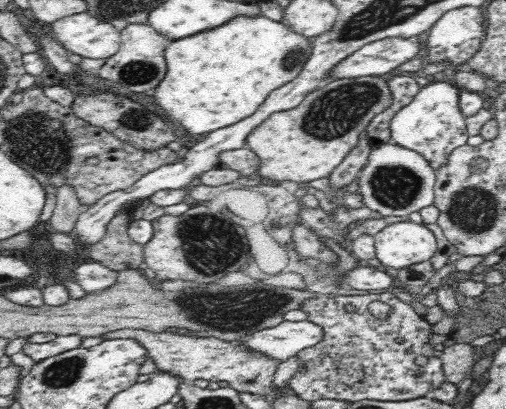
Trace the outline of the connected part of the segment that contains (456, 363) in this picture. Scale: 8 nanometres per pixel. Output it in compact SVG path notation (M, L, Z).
M456 343L449 347L444 347L443 355L440 357L445 374L445 382L461 383L472 371L473 346L469 343Z

